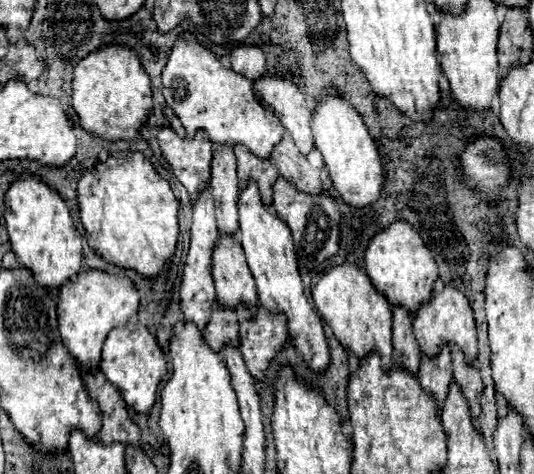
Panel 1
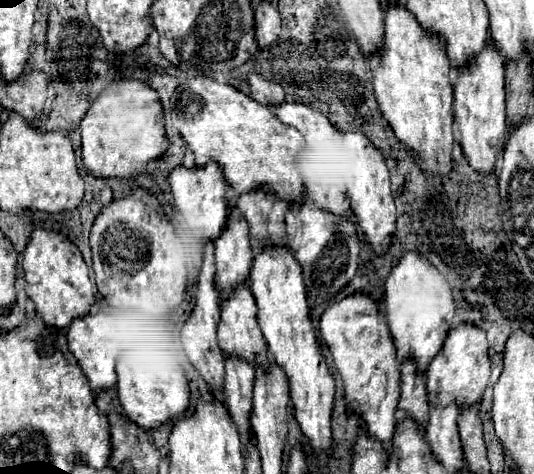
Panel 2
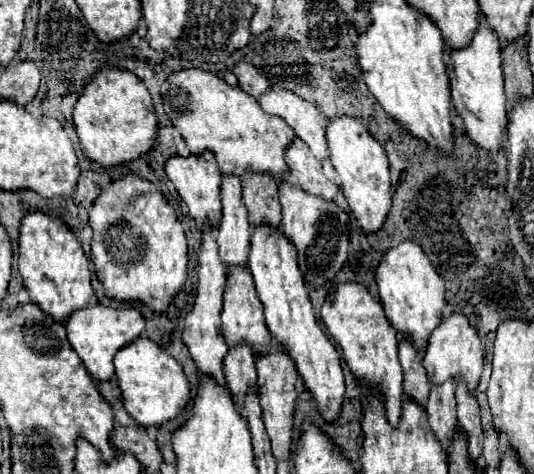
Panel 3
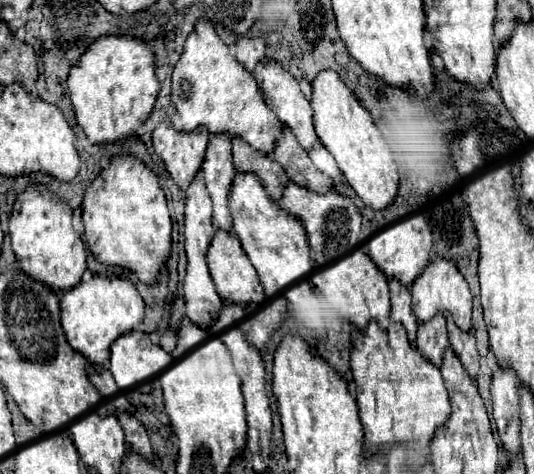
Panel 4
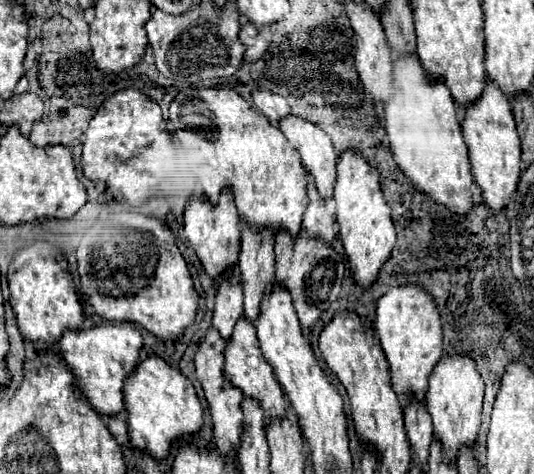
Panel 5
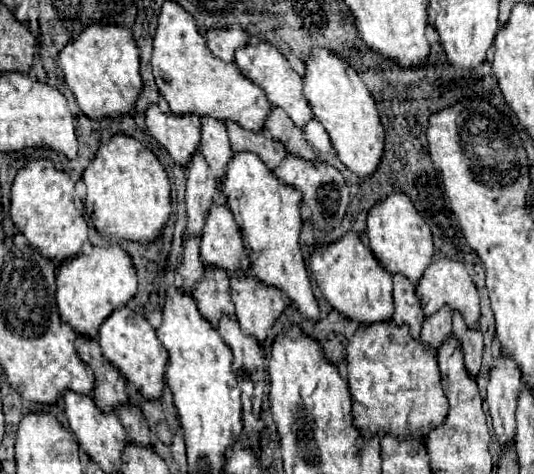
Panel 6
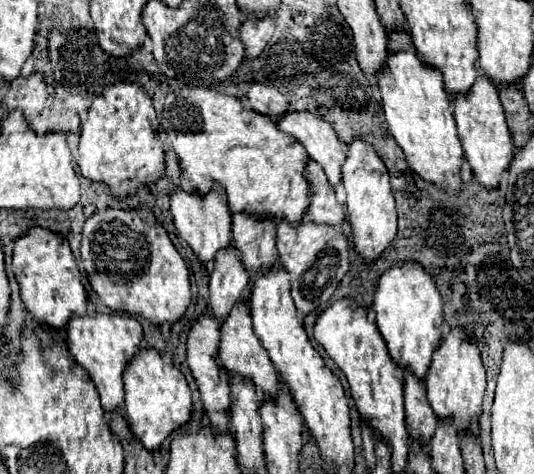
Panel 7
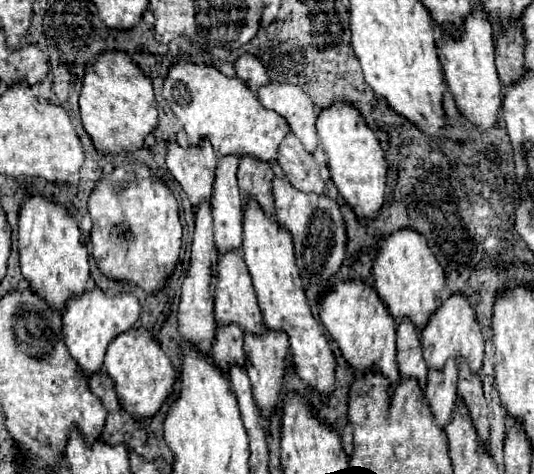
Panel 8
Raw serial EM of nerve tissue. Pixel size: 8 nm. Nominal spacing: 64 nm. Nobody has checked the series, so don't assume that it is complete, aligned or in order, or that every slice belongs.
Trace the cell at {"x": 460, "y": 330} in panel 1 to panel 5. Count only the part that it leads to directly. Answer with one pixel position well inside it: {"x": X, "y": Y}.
{"x": 454, "y": 396}

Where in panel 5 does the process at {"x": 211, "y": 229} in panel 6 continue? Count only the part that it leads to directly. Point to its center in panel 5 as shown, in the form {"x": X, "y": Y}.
{"x": 248, "y": 371}

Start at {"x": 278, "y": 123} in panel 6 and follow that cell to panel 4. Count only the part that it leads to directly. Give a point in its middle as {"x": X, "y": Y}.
{"x": 288, "y": 153}

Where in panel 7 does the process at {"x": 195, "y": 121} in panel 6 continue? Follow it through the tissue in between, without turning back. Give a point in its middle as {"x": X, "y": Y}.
{"x": 202, "y": 221}

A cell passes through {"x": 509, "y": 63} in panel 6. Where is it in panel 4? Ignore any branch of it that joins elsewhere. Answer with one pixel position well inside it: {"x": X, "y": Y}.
{"x": 526, "y": 77}

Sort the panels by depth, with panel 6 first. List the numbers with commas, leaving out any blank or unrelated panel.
6, 4, 1, 8, 3, 2, 7, 5

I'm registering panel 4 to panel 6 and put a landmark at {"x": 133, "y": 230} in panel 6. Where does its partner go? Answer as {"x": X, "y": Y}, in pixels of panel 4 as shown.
{"x": 132, "y": 244}

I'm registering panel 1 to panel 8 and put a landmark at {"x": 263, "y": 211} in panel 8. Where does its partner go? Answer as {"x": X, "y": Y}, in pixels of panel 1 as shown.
{"x": 264, "y": 217}

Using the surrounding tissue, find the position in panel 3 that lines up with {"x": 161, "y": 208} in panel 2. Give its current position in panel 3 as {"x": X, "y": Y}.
{"x": 163, "y": 209}

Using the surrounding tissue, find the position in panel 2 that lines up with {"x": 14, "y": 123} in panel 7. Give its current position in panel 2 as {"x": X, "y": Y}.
{"x": 14, "y": 131}

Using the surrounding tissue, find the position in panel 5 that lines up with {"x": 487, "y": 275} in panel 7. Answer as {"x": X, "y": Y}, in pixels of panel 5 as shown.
{"x": 487, "y": 284}

